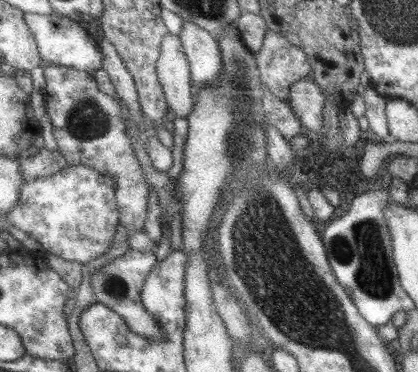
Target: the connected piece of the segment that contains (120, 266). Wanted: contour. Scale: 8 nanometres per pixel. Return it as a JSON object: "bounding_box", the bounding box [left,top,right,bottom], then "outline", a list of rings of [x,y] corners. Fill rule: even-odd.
{"bounding_box":[91,249,163,341],"outline":[[[128,249],[120,257],[105,263],[95,269],[91,278],[94,301],[113,308],[127,321],[130,321],[130,331],[152,341],[163,339],[163,331],[159,329],[157,320],[145,310],[141,302],[141,289],[145,285],[148,273],[156,264],[154,252],[138,252]]]}

